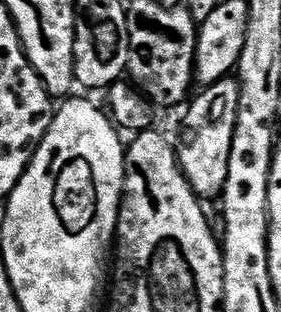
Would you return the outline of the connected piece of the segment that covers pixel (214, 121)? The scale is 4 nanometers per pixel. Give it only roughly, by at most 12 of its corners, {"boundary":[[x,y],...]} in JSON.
{"boundary":[[241,87],[202,88],[177,159],[198,198],[225,191]]}

